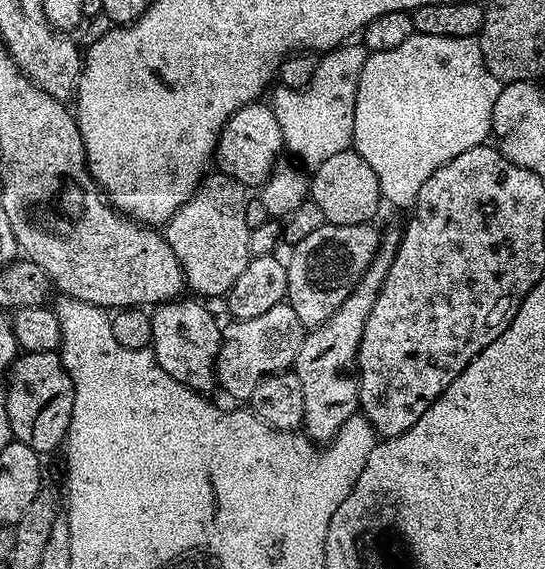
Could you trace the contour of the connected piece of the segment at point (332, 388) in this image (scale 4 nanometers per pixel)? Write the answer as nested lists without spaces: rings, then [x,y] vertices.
[[[391,226],[382,231],[379,250],[373,256],[369,268],[361,276],[361,280],[349,292],[345,304],[325,320],[323,326],[308,329],[303,336],[303,343],[295,357],[293,372],[297,380],[301,380],[301,392],[305,396],[305,412],[302,429],[308,438],[316,444],[326,444],[335,437],[335,433],[360,409],[359,380],[356,362],[361,344],[361,332],[365,332],[365,320],[369,320],[369,312],[373,312],[373,304],[377,304],[377,296],[381,292],[381,284],[385,284],[385,276],[389,276],[389,264],[393,264],[393,256],[397,256],[397,248],[403,239],[403,230]]]

